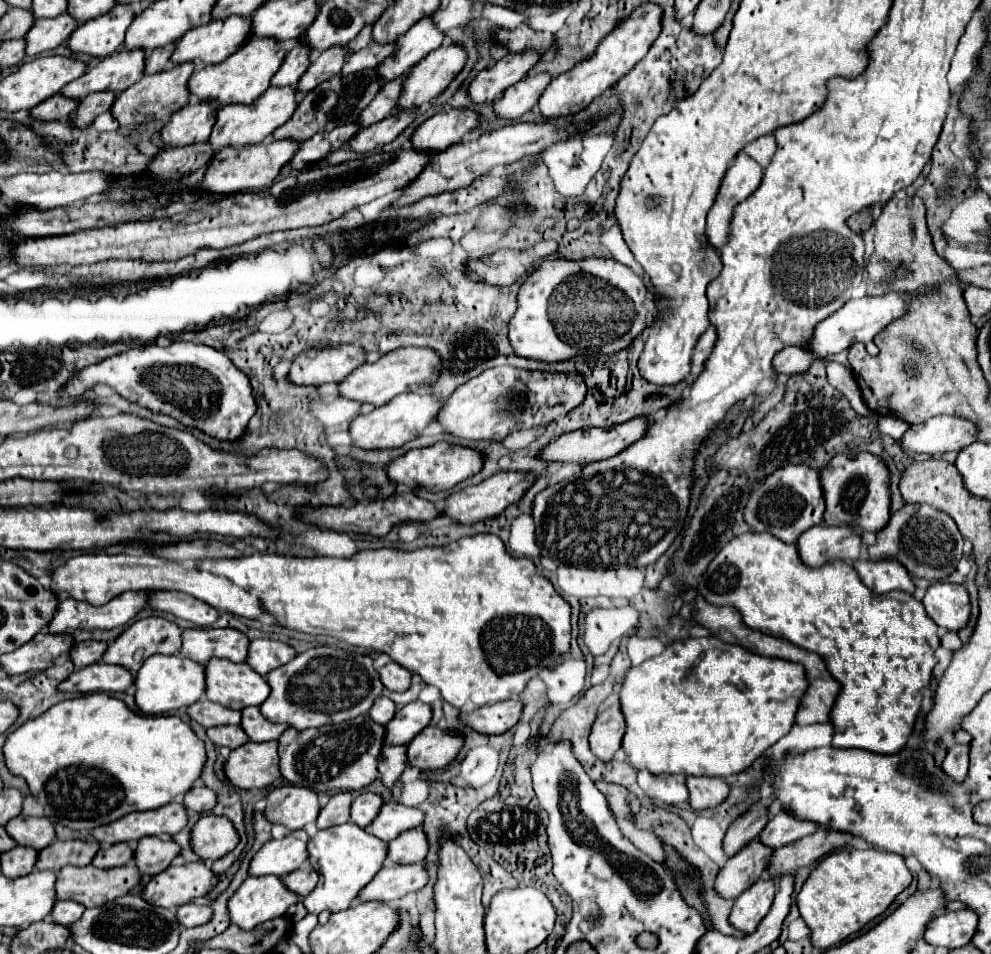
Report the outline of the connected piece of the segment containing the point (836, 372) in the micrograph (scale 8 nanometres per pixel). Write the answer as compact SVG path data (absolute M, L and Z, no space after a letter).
M820 359L824 361L826 369L828 369L828 379L834 387L838 387L850 401L850 405L860 413L861 416L868 417L872 421L878 421L881 415L874 413L866 407L864 399L860 397L860 391L858 391L858 385L854 381L854 375L852 375L852 369L848 365L842 365L838 361L830 361L830 359Z

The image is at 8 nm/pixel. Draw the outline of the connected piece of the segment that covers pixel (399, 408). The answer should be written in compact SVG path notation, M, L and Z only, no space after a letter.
M402 393L390 403L376 407L366 415L358 415L350 423L350 437L352 445L360 449L394 449L404 445L406 441L416 439L422 429L436 419L436 411L440 411L440 401L432 395L418 395L418 393Z

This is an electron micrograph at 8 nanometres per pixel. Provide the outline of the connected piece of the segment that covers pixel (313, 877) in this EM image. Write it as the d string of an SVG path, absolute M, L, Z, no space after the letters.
M302 867L302 869L292 871L290 875L286 875L282 881L290 891L294 891L300 897L306 897L316 887L318 875L316 875L316 871L312 867Z

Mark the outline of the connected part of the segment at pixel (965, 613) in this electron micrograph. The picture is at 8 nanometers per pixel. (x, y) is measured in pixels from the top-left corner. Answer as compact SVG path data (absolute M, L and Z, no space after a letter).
M934 583L926 591L922 605L938 627L956 633L968 625L972 613L968 591L954 583Z

